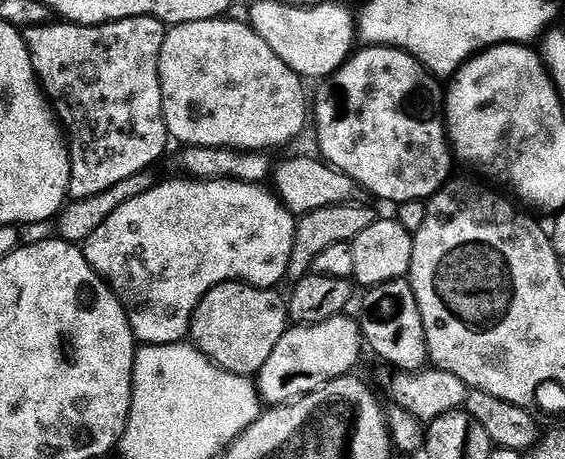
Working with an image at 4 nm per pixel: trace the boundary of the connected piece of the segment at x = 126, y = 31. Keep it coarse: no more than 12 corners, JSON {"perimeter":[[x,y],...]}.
{"perimeter":[[49,22],[24,41],[72,160],[170,144],[166,25]]}

